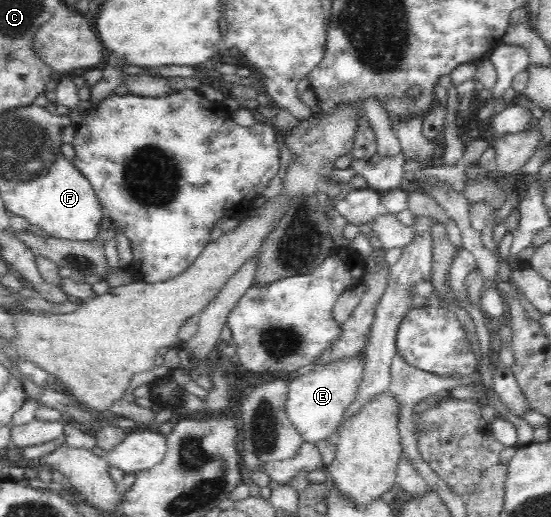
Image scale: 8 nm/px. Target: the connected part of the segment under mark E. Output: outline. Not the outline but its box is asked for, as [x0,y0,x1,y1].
[285,352,365,445]

